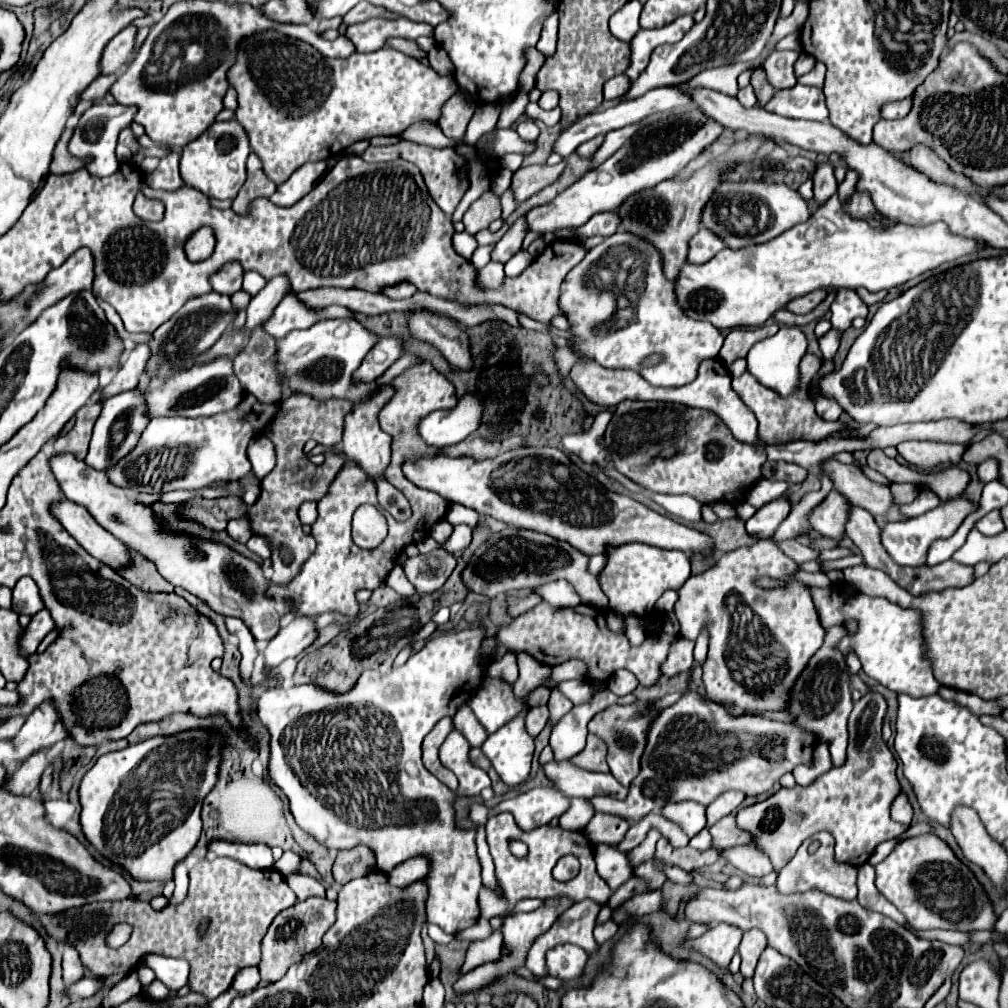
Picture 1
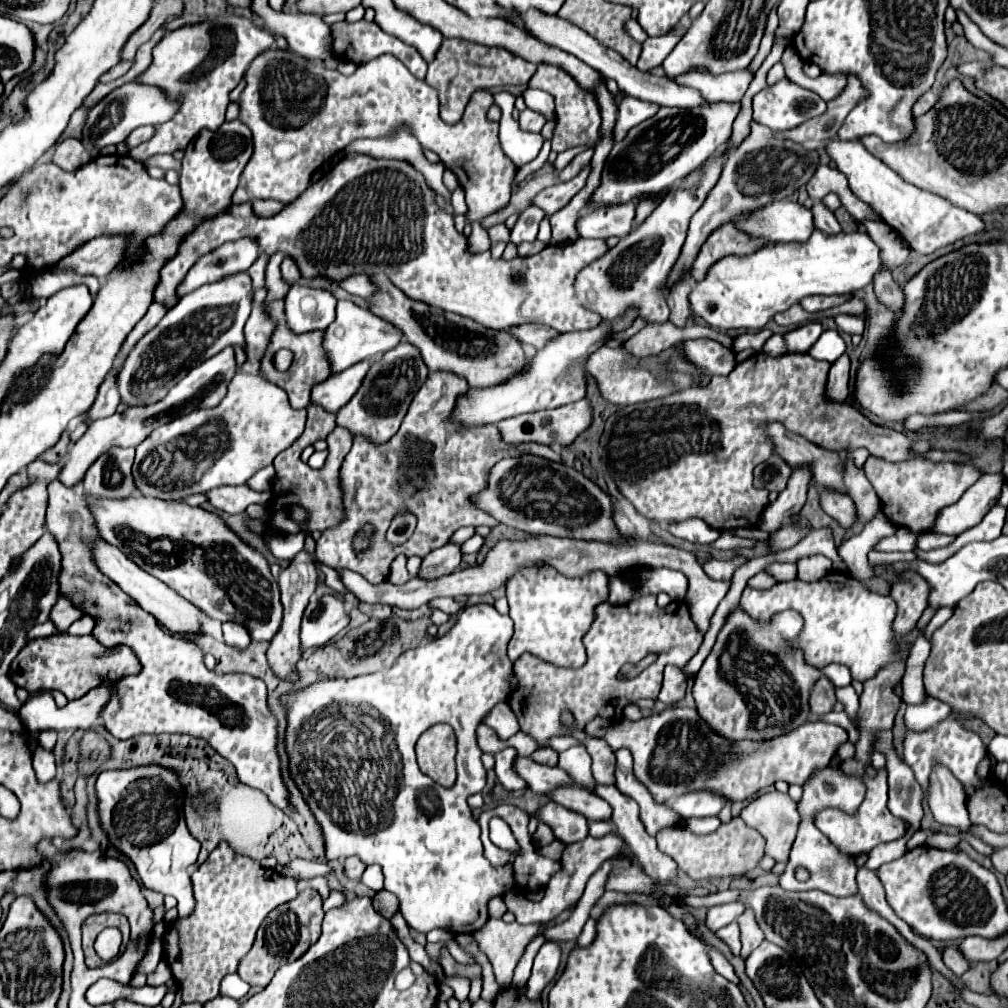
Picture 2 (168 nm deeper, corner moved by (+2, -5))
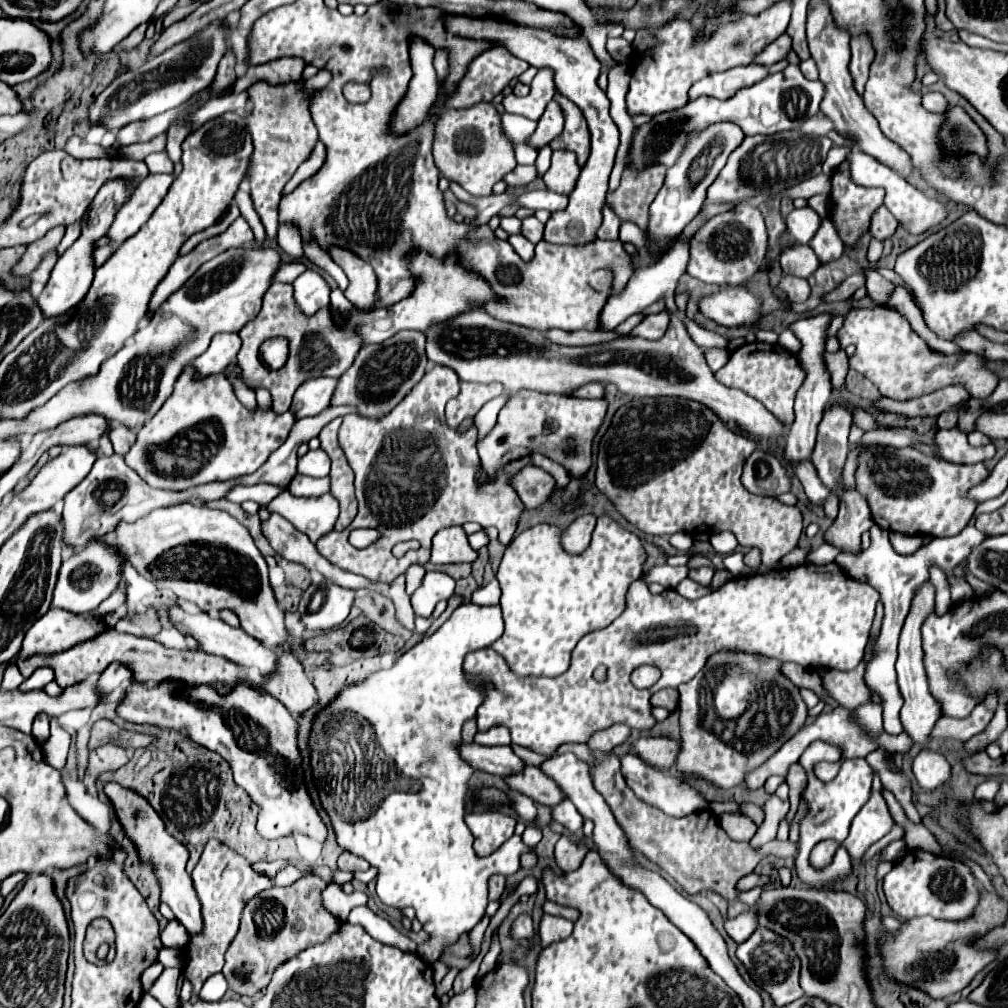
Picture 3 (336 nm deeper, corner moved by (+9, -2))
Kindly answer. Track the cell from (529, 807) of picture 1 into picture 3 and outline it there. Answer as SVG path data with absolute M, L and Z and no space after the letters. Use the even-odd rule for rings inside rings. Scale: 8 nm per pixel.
M563 800L563 804L557 804L555 808L551 808L551 820L563 824L573 834L579 834L583 826L583 816L575 808L575 804L571 804L571 800Z

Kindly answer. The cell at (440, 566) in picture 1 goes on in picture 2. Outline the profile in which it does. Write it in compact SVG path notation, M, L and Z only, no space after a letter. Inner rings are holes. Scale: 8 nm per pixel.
M446 543L444 547L432 551L422 559L422 575L424 579L436 579L440 575L454 573L462 561L462 549L458 543Z

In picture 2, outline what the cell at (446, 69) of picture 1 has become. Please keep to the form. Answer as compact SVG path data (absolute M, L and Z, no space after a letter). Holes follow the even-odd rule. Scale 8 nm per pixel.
M444 39L434 63L428 65L426 83L438 91L440 99L440 117L446 123L458 123L464 113L466 103L470 101L476 89L492 89L498 85L520 85L528 83L536 73L536 65L516 57L514 53L502 47L488 47L480 43L470 43L466 39Z

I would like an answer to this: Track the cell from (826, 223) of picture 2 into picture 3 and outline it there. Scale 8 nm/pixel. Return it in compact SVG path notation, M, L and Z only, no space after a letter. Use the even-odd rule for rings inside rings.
M829 218L821 220L821 226L811 240L811 248L815 250L815 254L821 262L837 260L843 254L843 240L839 238L839 234Z

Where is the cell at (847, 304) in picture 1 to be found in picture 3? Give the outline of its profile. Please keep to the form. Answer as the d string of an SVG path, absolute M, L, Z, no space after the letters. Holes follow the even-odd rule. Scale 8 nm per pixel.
M887 306L851 310L845 314L845 322L837 332L841 346L855 346L855 354L849 356L849 366L869 378L883 396L893 400L911 400L949 384L963 384L971 396L985 398L999 384L997 376L985 368L981 356L963 352L957 356L937 354L927 348L909 326L909 322L895 310Z

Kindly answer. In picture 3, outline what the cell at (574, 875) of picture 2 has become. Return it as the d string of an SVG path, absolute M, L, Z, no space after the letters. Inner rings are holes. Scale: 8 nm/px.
M561 836L555 846L555 862L561 872L573 872L581 866L587 852L589 852L589 848L583 840L573 842L567 836Z

